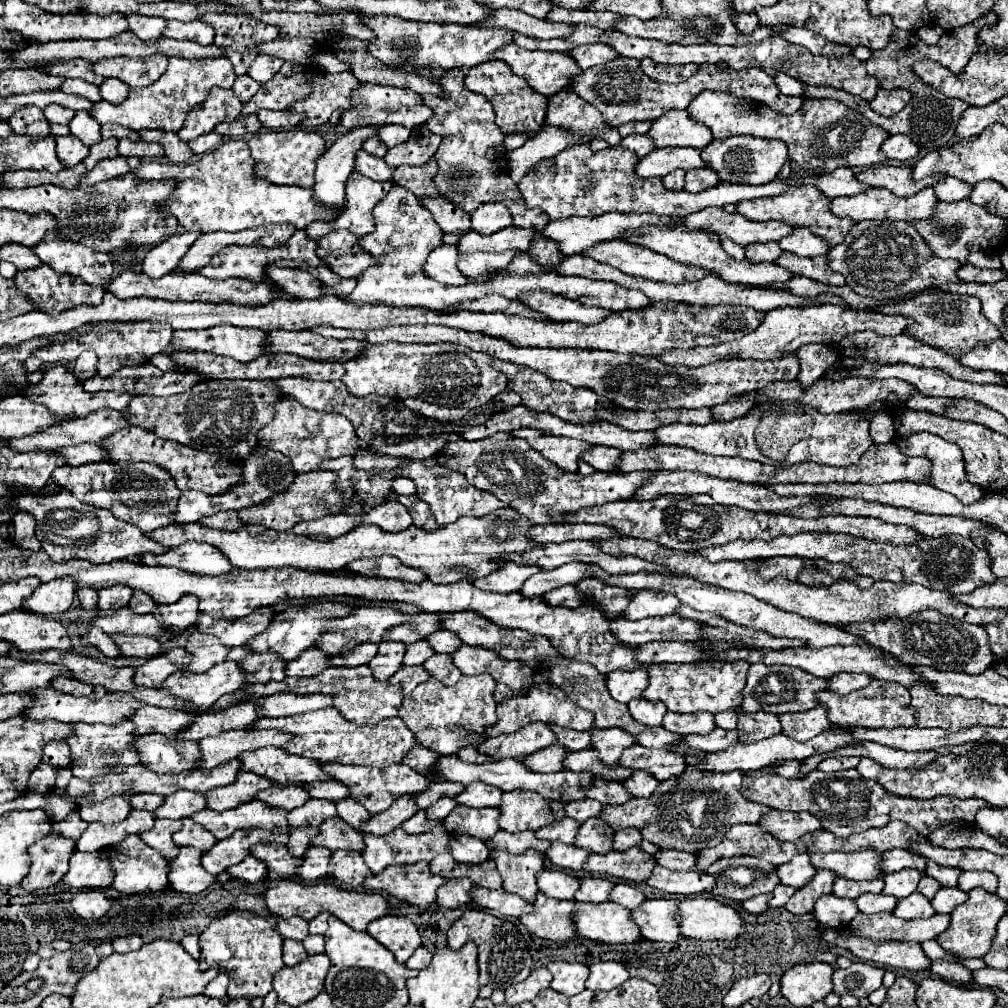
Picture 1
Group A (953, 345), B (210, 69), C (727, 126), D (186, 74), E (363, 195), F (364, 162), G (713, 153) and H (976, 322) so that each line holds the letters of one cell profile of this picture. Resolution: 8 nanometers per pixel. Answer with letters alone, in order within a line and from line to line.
A H
B D
C
E
F
G

